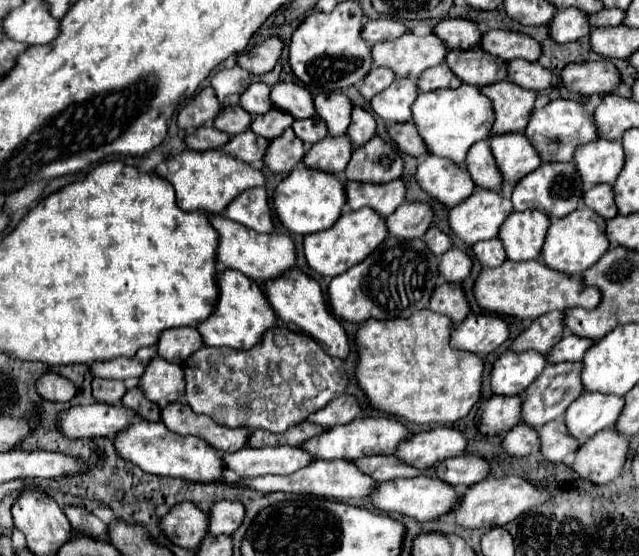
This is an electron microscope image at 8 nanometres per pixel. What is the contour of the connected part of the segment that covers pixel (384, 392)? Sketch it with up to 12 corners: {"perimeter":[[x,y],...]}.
{"perimeter":[[431,309],[367,319],[355,343],[371,405],[449,425],[481,397],[483,359]]}

